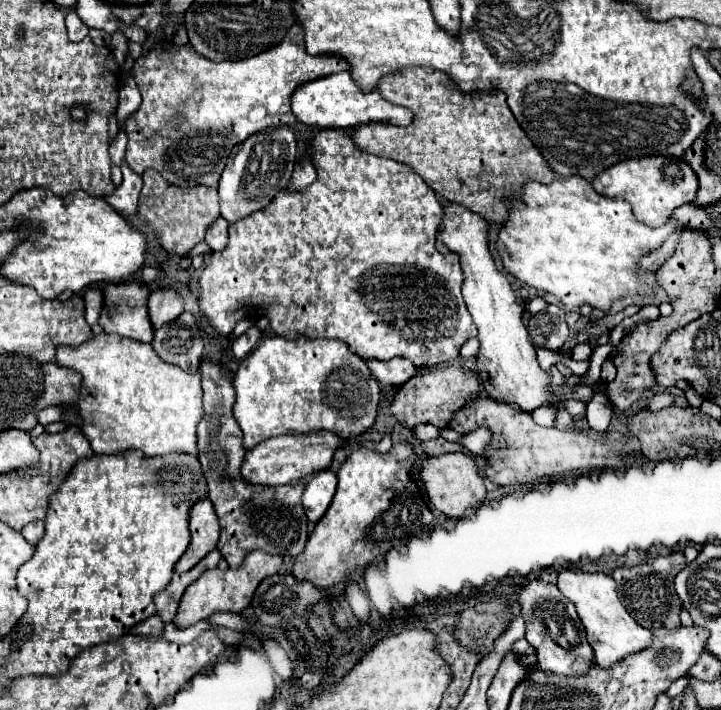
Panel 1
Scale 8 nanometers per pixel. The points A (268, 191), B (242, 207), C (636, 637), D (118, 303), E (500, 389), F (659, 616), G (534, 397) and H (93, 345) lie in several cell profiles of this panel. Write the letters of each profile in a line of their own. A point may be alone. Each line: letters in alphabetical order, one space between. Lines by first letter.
A B
C
D
E G
F
H

